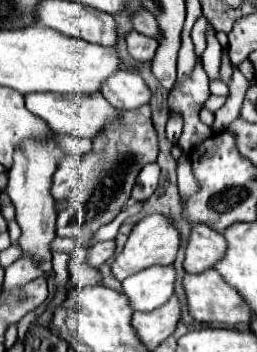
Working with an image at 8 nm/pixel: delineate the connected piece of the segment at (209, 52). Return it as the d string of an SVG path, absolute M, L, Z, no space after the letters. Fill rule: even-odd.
M210 26L206 28L206 42L208 42L208 48L202 54L202 64L204 64L204 70L208 72L210 80L214 80L214 78L220 78L220 74L218 74L218 68L220 68L218 48L222 48L222 46L220 46L220 42L216 38L216 30L210 28Z

